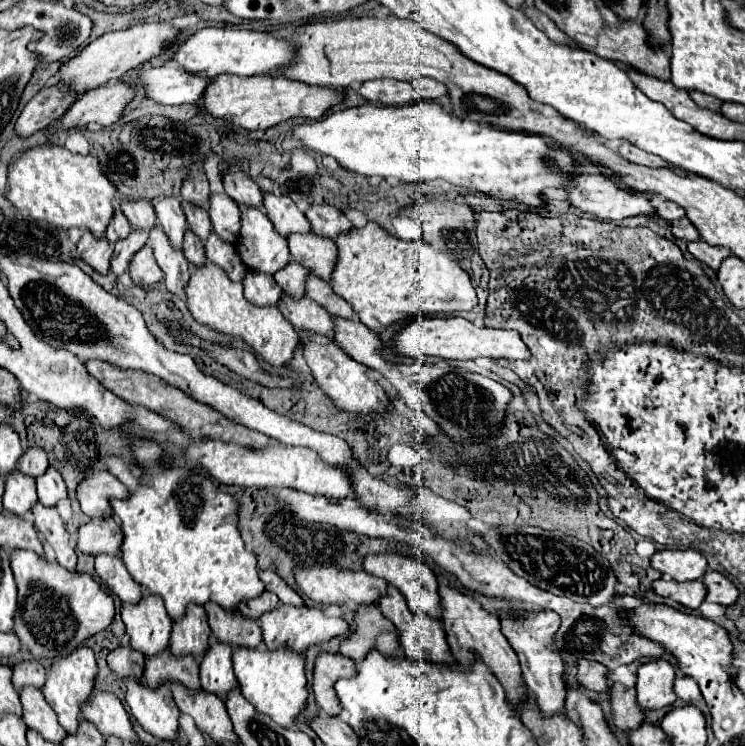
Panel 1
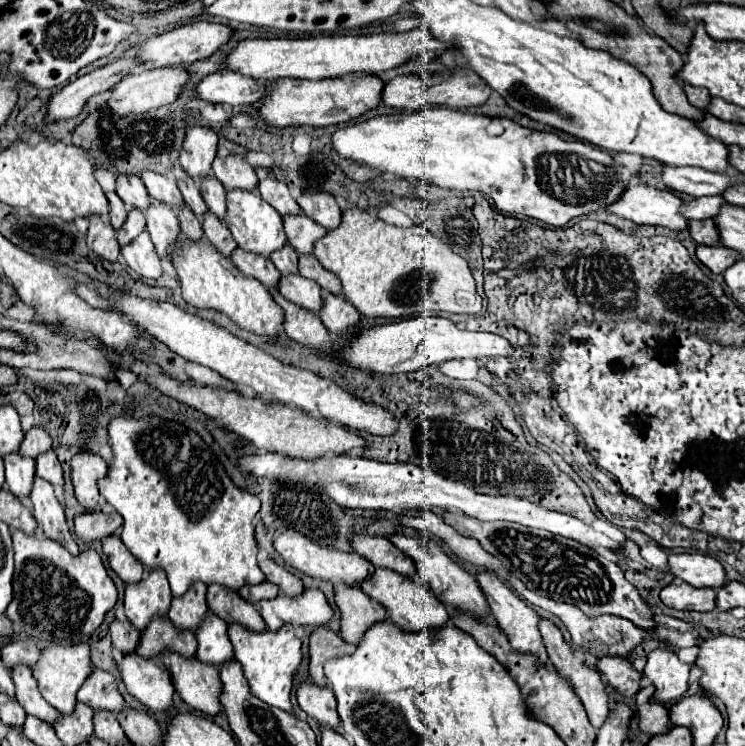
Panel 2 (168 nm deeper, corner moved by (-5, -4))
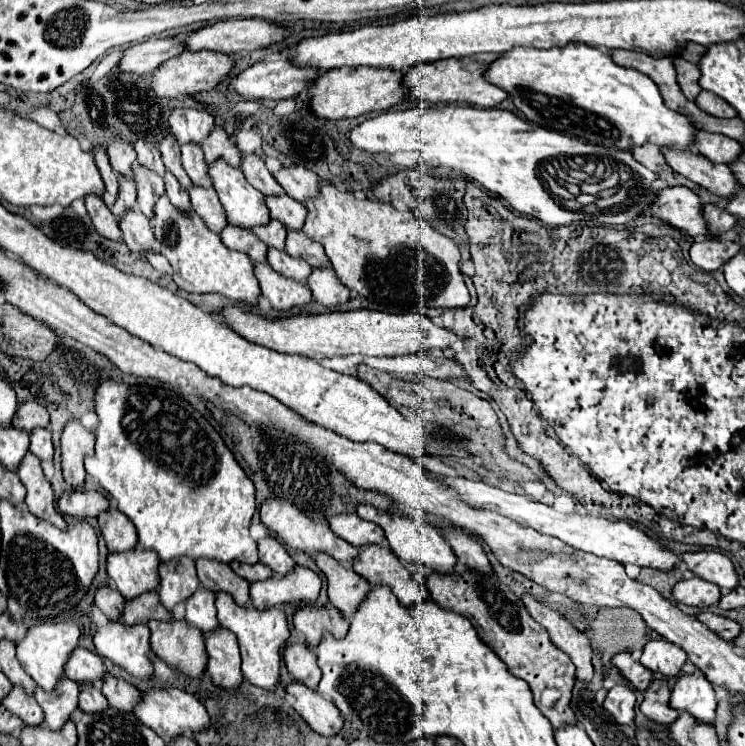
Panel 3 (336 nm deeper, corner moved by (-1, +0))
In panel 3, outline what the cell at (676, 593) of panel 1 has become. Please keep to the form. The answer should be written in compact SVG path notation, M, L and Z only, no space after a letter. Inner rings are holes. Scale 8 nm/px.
M691 578L691 580L681 580L673 586L673 598L687 606L707 608L707 606L719 602L721 590L717 586L713 586L711 582L705 582L701 578Z

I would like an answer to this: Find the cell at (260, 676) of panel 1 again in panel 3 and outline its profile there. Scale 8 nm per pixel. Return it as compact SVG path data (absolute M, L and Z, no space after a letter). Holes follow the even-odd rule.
M217 594L215 606L217 606L221 628L225 628L225 630L229 630L237 636L239 650L241 650L241 660L243 660L243 664L241 664L243 678L249 680L251 684L263 688L263 690L275 690L275 686L279 684L281 648L287 646L289 636L291 636L285 612L277 610L277 608L259 612L255 608L237 606L233 602L233 598L229 598L229 594Z

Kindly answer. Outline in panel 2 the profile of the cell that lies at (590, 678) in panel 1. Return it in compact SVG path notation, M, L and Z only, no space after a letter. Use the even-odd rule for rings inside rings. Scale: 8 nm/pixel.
M603 656L597 662L597 670L611 682L611 686L625 698L635 696L641 690L641 678L631 662L627 658L617 658L617 656Z

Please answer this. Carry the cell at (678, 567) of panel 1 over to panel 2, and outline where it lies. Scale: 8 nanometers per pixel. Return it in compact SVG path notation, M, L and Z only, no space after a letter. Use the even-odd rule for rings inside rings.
M673 554L669 556L671 572L695 588L721 588L727 582L721 562L707 554Z

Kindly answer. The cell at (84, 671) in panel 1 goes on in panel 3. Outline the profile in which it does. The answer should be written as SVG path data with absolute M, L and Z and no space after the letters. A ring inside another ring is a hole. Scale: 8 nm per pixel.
M41 622L41 624L29 628L27 636L21 640L21 644L17 644L17 660L21 662L23 670L37 682L37 686L41 686L45 692L53 692L57 688L61 676L65 674L65 664L67 664L71 652L77 648L79 636L81 636L81 632L79 632L77 624Z

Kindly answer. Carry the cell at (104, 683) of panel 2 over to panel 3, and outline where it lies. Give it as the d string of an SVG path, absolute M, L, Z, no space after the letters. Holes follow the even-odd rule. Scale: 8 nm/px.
M81 646L69 656L69 664L65 664L65 676L77 682L79 686L83 684L101 686L105 674L107 670L105 670L103 660Z

